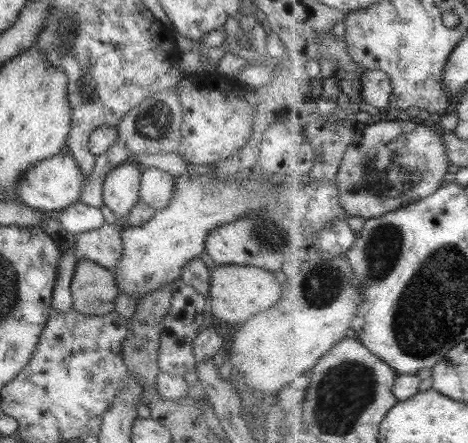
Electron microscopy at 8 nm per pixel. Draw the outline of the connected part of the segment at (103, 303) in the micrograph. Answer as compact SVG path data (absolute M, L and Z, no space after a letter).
M78 259L70 283L72 308L74 310L86 315L105 315L110 313L114 307L117 289L113 272L100 267L97 263L86 259Z

